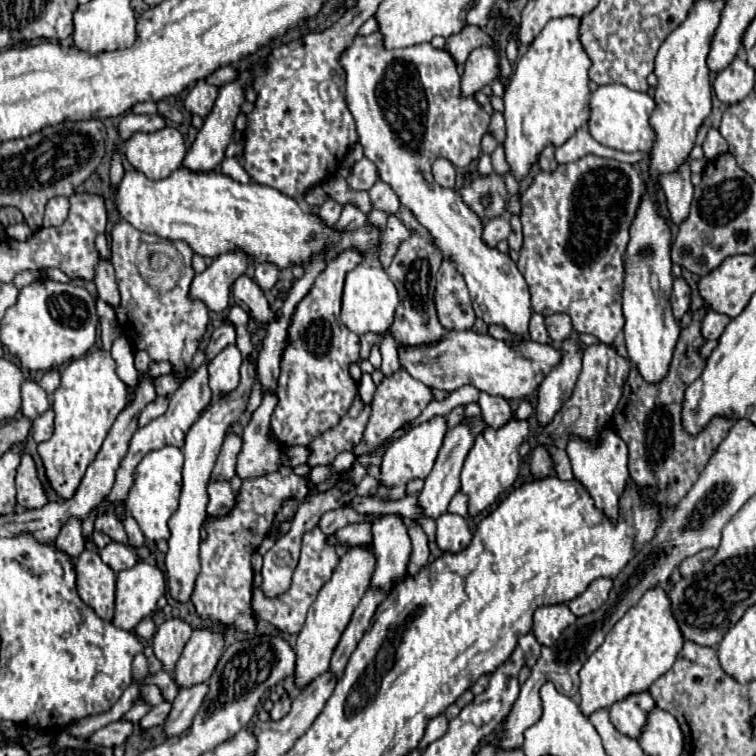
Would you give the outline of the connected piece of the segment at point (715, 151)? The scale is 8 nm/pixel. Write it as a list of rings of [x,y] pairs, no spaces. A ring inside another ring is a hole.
[[[709,128],[709,134],[707,134],[705,142],[703,142],[703,152],[705,152],[707,160],[715,160],[717,156],[727,152],[727,140],[717,130]]]

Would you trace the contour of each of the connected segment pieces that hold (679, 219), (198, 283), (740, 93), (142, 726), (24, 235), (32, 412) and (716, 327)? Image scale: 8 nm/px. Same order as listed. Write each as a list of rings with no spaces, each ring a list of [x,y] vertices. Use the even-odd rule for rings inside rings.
[[[683,164],[679,172],[667,174],[659,178],[661,188],[667,198],[667,210],[669,210],[669,220],[671,224],[679,226],[687,220],[691,200],[693,200],[693,184],[691,184],[691,172],[689,164]]]
[[[225,252],[225,254],[217,256],[203,274],[195,276],[195,280],[191,284],[191,298],[203,300],[205,306],[213,312],[223,312],[229,306],[229,294],[231,294],[233,280],[237,280],[237,276],[245,274],[249,262],[251,260],[249,260],[249,256],[245,256],[245,252]]]
[[[735,58],[725,70],[717,74],[713,82],[717,98],[725,104],[741,102],[753,88],[755,88],[755,72],[741,58]]]
[[[163,702],[163,704],[159,704],[157,708],[151,708],[151,710],[137,722],[139,730],[145,732],[145,730],[149,730],[149,728],[153,728],[153,726],[163,724],[163,720],[165,720],[167,714],[169,714],[169,710],[171,710],[171,704],[169,704],[169,702]]]
[[[23,222],[23,224],[9,226],[9,228],[7,228],[7,236],[13,238],[13,240],[21,240],[21,242],[25,242],[25,240],[29,240],[31,232],[29,232],[29,226],[25,226],[25,222]]]
[[[27,380],[21,388],[21,394],[23,394],[23,406],[21,406],[21,412],[25,418],[29,420],[35,420],[41,412],[47,412],[51,402],[49,402],[49,396],[47,392],[33,380]]]
[[[709,310],[701,322],[701,334],[705,340],[717,340],[721,336],[721,332],[725,330],[729,318],[725,314],[719,314],[719,312],[713,312]]]

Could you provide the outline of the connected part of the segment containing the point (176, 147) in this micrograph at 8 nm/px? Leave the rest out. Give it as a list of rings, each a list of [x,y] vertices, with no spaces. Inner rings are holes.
[[[167,126],[159,132],[137,132],[125,142],[129,164],[151,180],[161,180],[175,172],[185,158],[185,142],[179,130]]]

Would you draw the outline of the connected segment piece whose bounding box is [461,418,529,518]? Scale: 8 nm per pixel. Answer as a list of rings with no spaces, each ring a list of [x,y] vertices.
[[[513,418],[507,426],[499,430],[487,428],[483,434],[477,436],[475,446],[471,448],[465,466],[461,470],[461,492],[467,496],[471,518],[487,510],[503,492],[507,492],[515,484],[519,474],[519,460],[521,460],[519,444],[523,442],[523,438],[527,438],[527,434],[529,434],[529,424],[517,422]]]

